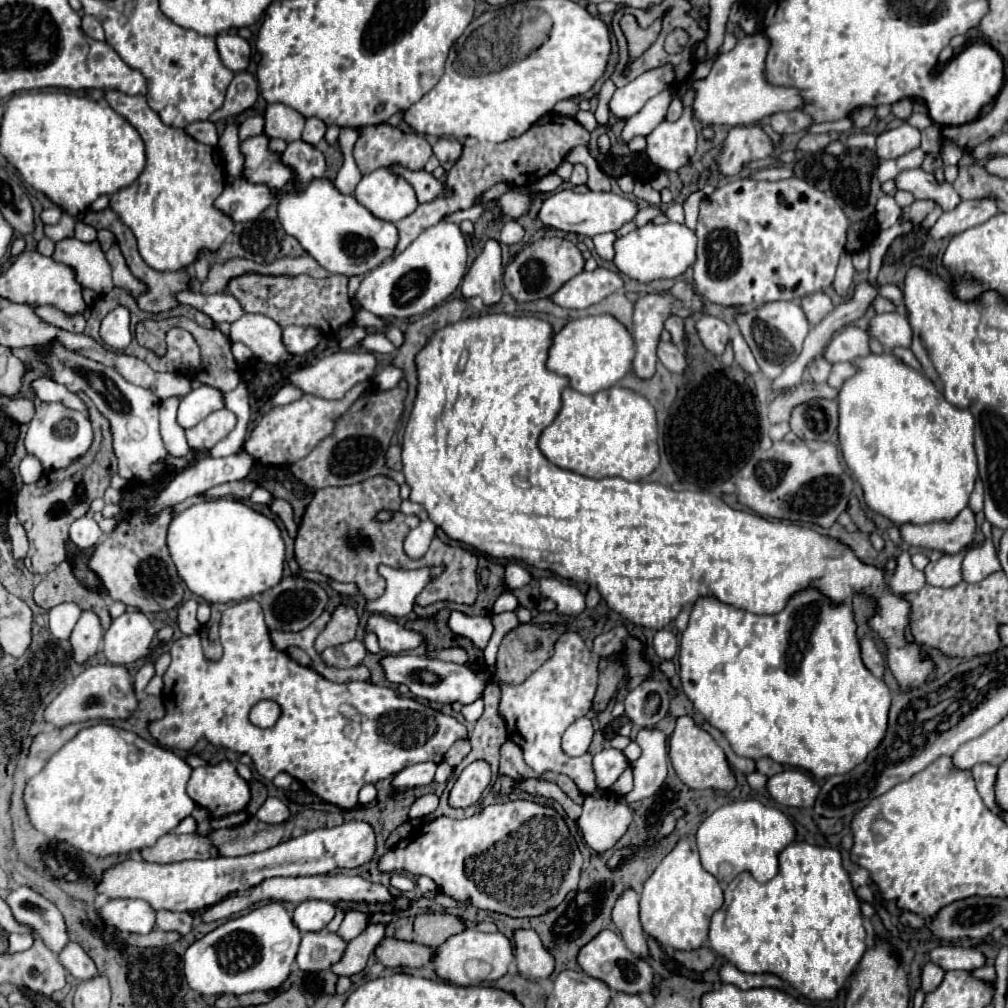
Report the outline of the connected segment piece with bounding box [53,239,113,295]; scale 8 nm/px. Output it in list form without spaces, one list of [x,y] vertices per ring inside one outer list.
[[[63,239],[57,243],[53,259],[71,265],[77,273],[77,281],[83,287],[97,291],[99,295],[113,289],[111,265],[105,259],[99,243],[81,243],[77,239]]]

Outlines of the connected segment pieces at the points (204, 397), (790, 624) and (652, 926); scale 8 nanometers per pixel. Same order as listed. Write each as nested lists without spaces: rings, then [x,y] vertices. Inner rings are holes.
[[[203,385],[179,401],[179,411],[177,411],[177,423],[183,429],[195,427],[199,421],[203,421],[211,411],[217,411],[223,407],[221,391],[209,385]]]
[[[805,589],[801,593],[795,593],[787,607],[777,613],[777,615],[755,615],[749,611],[735,609],[731,605],[725,605],[713,597],[703,597],[699,599],[689,617],[689,625],[681,637],[681,647],[679,647],[679,675],[681,675],[681,687],[687,693],[687,697],[693,701],[695,709],[713,725],[717,727],[725,739],[729,741],[731,749],[749,759],[761,759],[761,757],[771,757],[773,761],[789,767],[799,767],[809,771],[815,779],[827,779],[831,775],[843,775],[851,769],[855,769],[867,755],[883,741],[883,731],[887,731],[887,707],[891,705],[891,691],[889,687],[877,679],[861,661],[859,653],[859,643],[855,635],[855,621],[853,621],[853,611],[849,605],[839,605],[833,607],[831,601],[821,595],[817,589]]]
[[[681,839],[645,881],[639,905],[643,931],[647,937],[653,937],[661,949],[695,951],[707,941],[709,919],[723,905],[723,889],[717,879],[701,867],[695,843]]]

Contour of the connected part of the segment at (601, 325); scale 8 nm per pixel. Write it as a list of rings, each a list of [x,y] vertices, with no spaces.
[[[595,315],[573,319],[553,335],[547,357],[547,369],[567,377],[569,385],[575,391],[589,395],[619,383],[619,379],[623,379],[625,373],[631,369],[633,357],[635,357],[633,337],[625,329],[625,325],[611,315]]]

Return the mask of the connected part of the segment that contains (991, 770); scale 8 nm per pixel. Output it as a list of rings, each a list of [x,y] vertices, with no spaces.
[[[979,763],[971,769],[975,781],[977,781],[977,791],[981,795],[981,799],[985,801],[985,805],[989,809],[995,809],[995,793],[993,793],[993,783],[995,783],[995,775],[997,775],[997,767],[989,765],[989,763]]]

